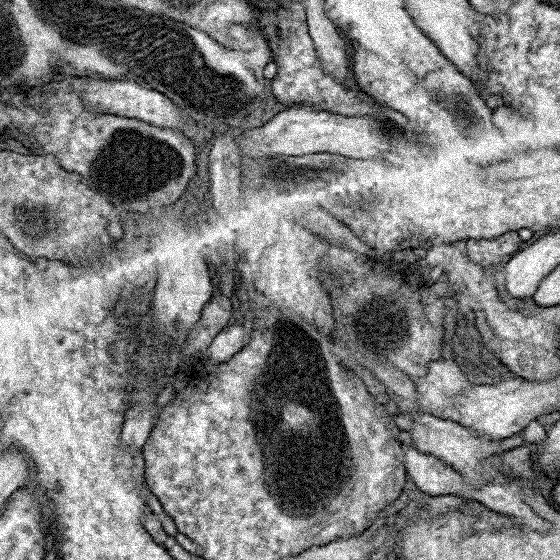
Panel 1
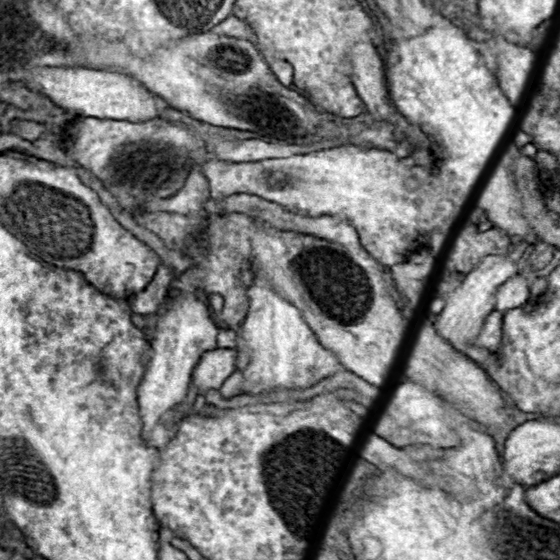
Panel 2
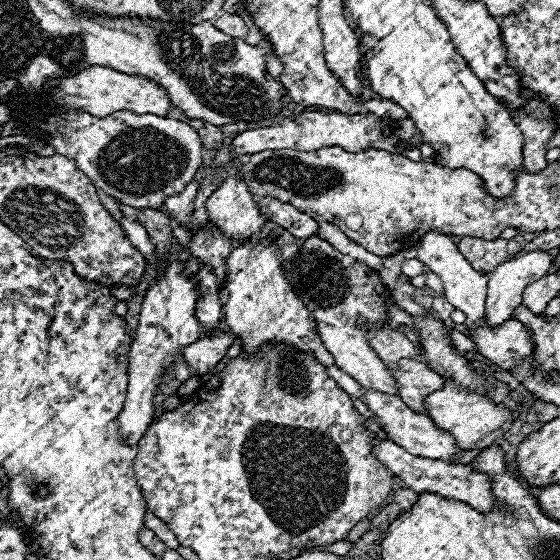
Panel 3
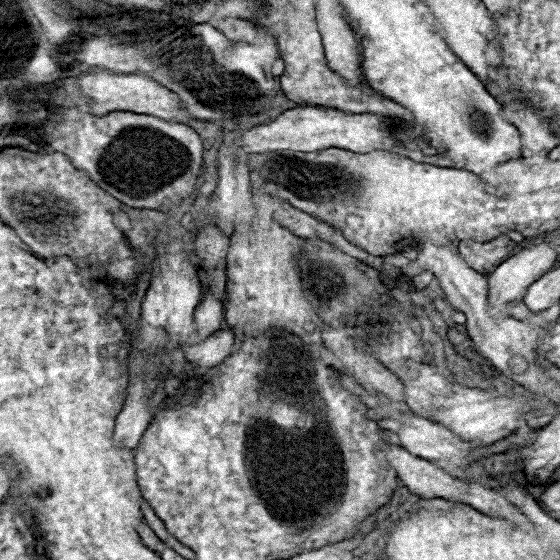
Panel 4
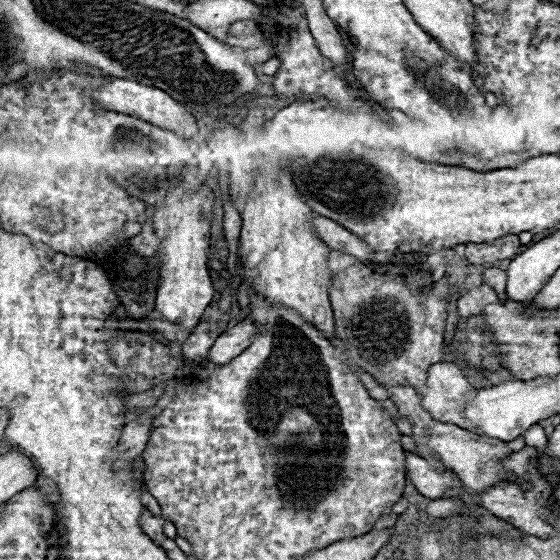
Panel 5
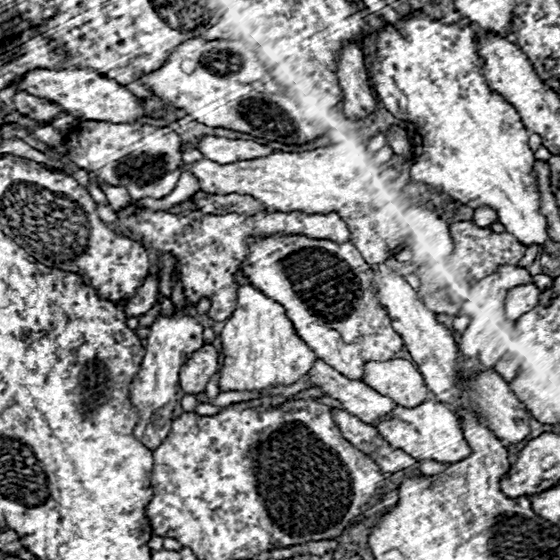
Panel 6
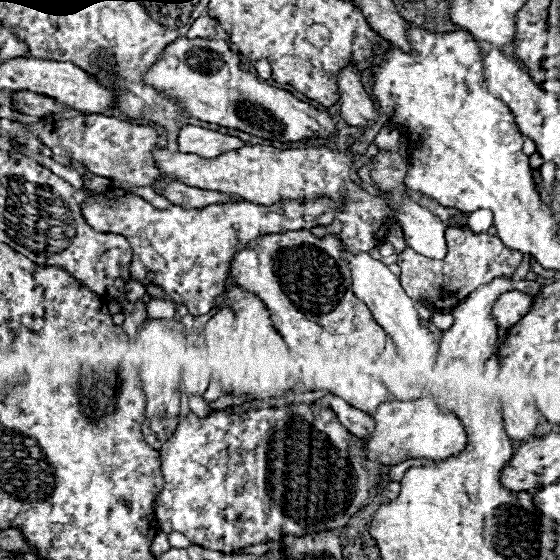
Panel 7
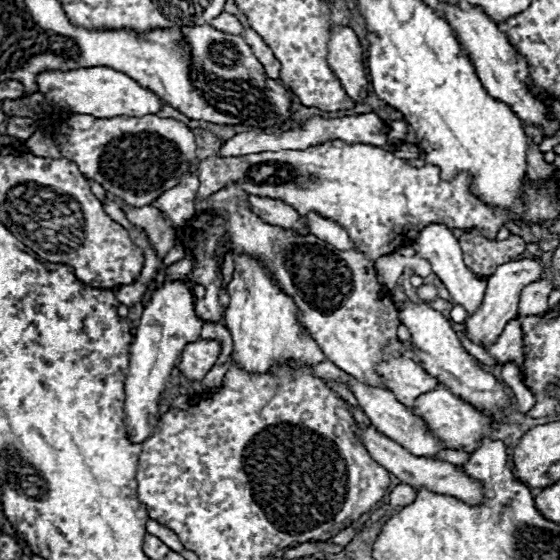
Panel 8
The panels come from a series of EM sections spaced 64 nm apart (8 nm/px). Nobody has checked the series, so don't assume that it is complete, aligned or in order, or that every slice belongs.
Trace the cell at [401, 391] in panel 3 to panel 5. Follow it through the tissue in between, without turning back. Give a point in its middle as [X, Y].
[448, 391]

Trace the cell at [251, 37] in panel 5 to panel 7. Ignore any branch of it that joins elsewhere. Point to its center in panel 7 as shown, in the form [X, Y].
[205, 26]

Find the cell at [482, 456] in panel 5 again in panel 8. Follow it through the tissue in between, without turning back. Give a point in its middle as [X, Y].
[392, 419]

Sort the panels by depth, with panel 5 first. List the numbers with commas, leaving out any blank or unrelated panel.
5, 1, 4, 3, 8, 2, 6, 7

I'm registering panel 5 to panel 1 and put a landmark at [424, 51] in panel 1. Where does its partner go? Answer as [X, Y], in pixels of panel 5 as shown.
[424, 48]

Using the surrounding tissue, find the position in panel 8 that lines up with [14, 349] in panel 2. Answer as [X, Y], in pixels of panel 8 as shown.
[7, 346]

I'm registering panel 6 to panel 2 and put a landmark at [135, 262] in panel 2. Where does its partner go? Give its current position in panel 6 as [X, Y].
[129, 263]

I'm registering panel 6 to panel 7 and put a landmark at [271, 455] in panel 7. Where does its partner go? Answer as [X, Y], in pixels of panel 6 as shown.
[266, 461]

